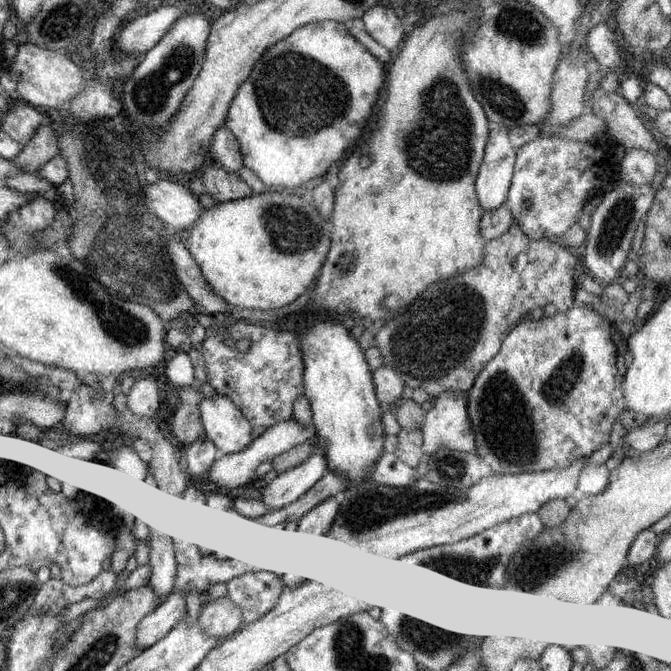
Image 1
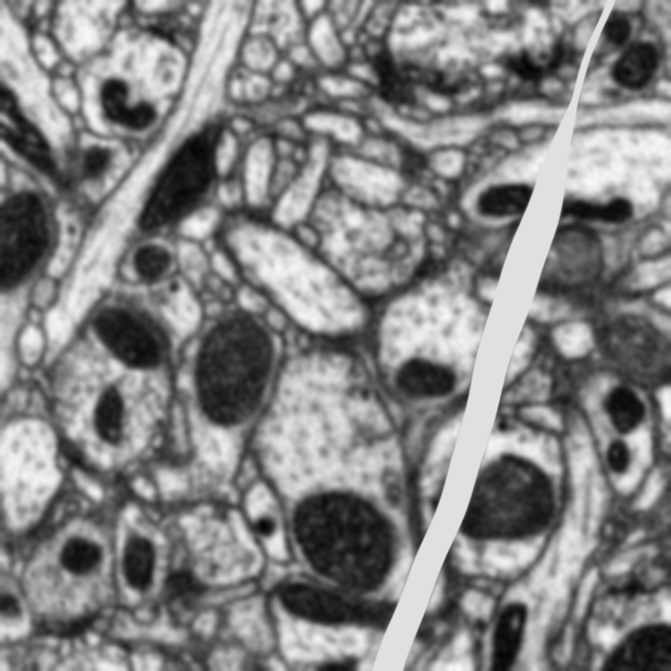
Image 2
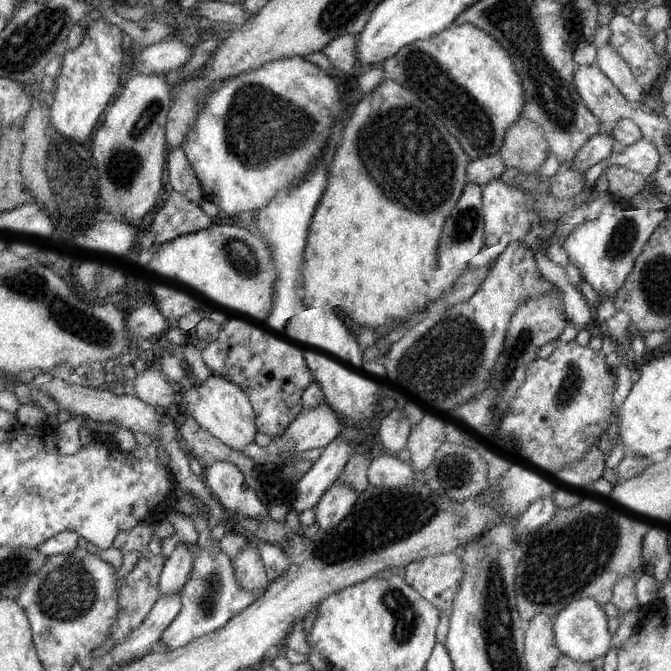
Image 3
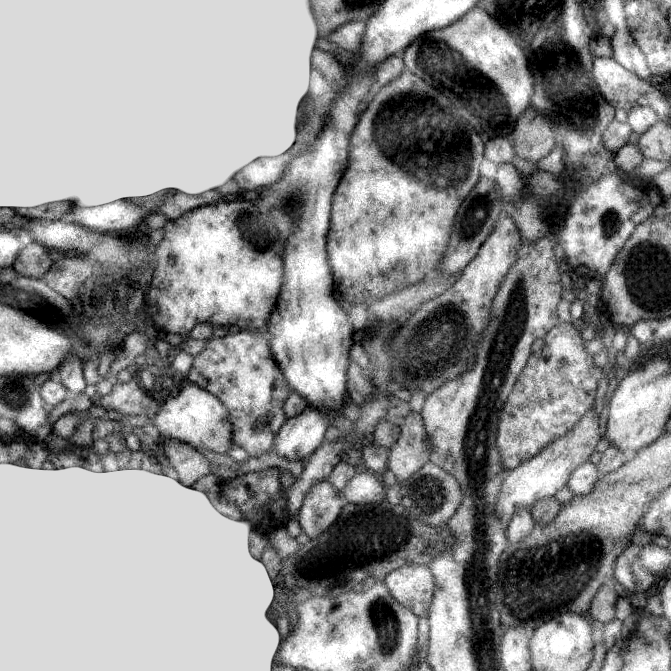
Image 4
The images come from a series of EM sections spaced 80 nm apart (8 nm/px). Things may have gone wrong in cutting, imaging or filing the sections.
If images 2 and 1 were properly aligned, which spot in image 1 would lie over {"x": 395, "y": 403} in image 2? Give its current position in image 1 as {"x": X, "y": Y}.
{"x": 318, "y": 221}

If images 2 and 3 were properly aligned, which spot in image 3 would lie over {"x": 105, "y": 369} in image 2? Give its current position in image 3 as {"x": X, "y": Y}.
{"x": 547, "y": 439}

